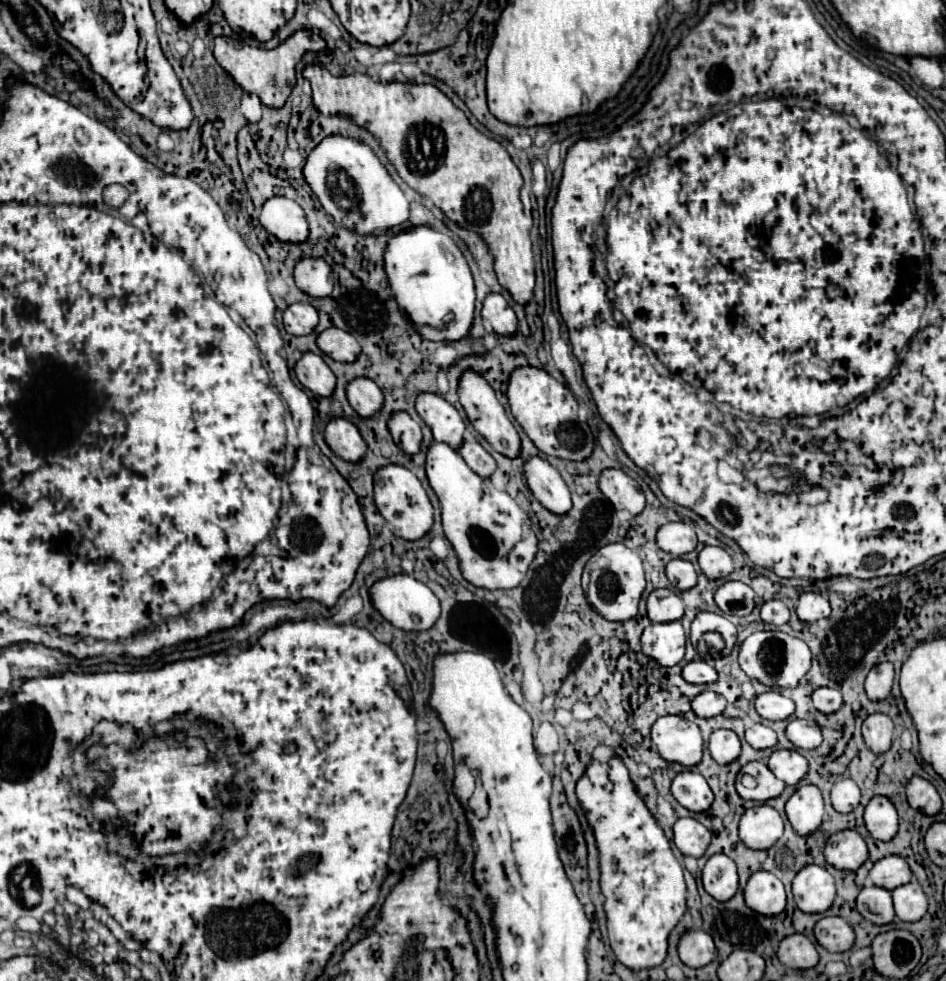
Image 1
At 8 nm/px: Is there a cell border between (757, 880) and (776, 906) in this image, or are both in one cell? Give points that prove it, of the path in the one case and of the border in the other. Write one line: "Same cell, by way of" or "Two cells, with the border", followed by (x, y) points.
Same cell, by way of (771, 894)

